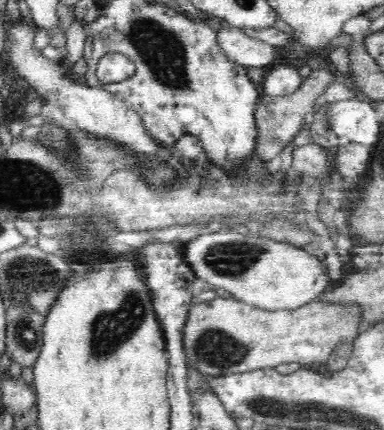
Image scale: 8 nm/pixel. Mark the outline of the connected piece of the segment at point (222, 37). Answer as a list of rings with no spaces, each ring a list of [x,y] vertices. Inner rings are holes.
[[[223,26],[216,31],[216,44],[224,52],[226,59],[237,65],[269,69],[275,59],[272,45],[247,36],[240,29]]]

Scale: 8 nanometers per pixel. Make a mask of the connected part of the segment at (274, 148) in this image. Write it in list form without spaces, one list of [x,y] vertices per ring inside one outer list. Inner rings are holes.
[[[316,69],[311,71],[308,77],[301,82],[300,88],[292,94],[286,96],[266,96],[263,95],[259,100],[256,112],[256,126],[258,131],[257,145],[255,154],[265,162],[272,160],[278,156],[284,146],[288,146],[293,142],[294,136],[302,130],[302,126],[306,123],[311,116],[312,109],[316,101],[322,101],[324,92],[330,84],[340,81],[342,78],[336,73],[326,71],[326,69]]]

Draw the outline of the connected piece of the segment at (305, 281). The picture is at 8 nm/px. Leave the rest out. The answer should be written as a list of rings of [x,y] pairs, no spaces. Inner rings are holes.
[[[234,229],[193,238],[187,242],[184,257],[195,272],[199,283],[208,282],[215,287],[223,288],[231,293],[234,299],[268,311],[300,308],[319,299],[335,285],[328,277],[325,261],[318,260],[316,256],[302,249],[302,246],[294,246],[289,242],[276,242],[263,236],[251,235],[250,232],[244,235]]]

